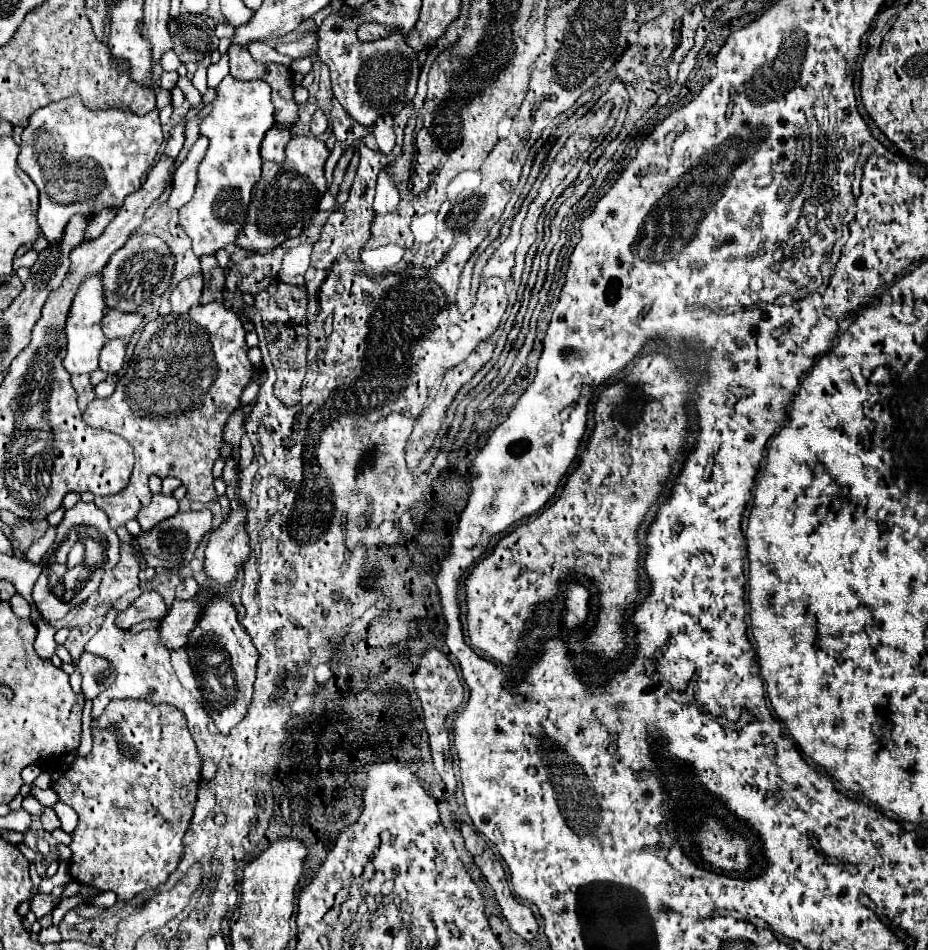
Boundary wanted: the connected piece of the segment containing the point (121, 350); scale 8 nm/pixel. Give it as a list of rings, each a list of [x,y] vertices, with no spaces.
[[[108,341],[102,351],[100,351],[100,369],[104,373],[118,373],[124,365],[124,355],[126,355],[126,343],[120,341]]]

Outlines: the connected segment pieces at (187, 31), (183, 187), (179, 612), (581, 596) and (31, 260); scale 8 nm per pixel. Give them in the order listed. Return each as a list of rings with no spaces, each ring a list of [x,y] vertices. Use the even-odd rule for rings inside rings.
[[[180,13],[178,19],[170,17],[168,27],[174,43],[172,51],[180,57],[182,63],[200,61],[204,55],[210,55],[218,47],[218,39],[212,31],[208,31],[202,15]]]
[[[202,133],[198,135],[196,143],[192,145],[192,149],[188,151],[184,163],[178,167],[178,171],[174,173],[174,185],[172,185],[172,193],[166,201],[166,205],[172,211],[178,211],[182,205],[186,205],[192,199],[192,193],[196,189],[196,169],[200,165],[200,161],[204,159],[208,147],[208,137],[204,137]]]
[[[196,595],[190,601],[176,599],[168,615],[160,621],[160,637],[164,637],[164,645],[170,651],[176,651],[186,645],[188,633],[196,625],[196,617],[200,615],[200,605],[204,603],[202,595]]]
[[[568,585],[568,595],[566,595],[566,627],[578,627],[580,623],[586,621],[588,617],[588,599],[590,593],[582,585]]]
[[[30,249],[30,251],[24,251],[14,263],[14,269],[18,269],[18,267],[32,267],[34,263],[36,263],[36,259],[38,259],[38,251],[34,251],[34,249]]]

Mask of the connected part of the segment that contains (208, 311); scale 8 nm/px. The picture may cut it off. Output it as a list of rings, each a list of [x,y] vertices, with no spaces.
[[[224,301],[194,305],[186,315],[164,315],[154,321],[148,321],[142,327],[142,335],[136,343],[130,361],[120,371],[120,379],[116,383],[114,393],[108,399],[94,399],[88,405],[88,409],[84,411],[84,423],[124,437],[132,445],[136,455],[128,487],[112,497],[96,497],[96,505],[100,505],[100,509],[108,513],[112,529],[118,529],[120,525],[126,525],[126,521],[136,519],[136,513],[150,503],[150,475],[178,477],[188,489],[188,501],[206,503],[216,499],[212,465],[220,457],[220,445],[224,443],[222,429],[230,413],[240,407],[238,399],[242,389],[248,381],[256,377],[256,371],[246,357],[248,345],[244,335],[246,331],[242,327],[242,319]]]

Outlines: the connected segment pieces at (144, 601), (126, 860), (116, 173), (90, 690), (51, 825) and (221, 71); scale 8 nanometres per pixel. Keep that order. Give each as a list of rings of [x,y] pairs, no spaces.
[[[144,591],[126,611],[120,613],[116,619],[116,625],[122,629],[130,629],[136,623],[142,623],[146,619],[162,619],[166,615],[166,603],[156,591]]]
[[[116,699],[92,721],[92,751],[78,757],[70,769],[52,783],[52,789],[70,805],[80,821],[72,833],[72,859],[68,871],[74,881],[98,891],[114,891],[118,899],[130,901],[144,889],[156,889],[176,871],[184,851],[182,839],[194,813],[202,759],[188,731],[186,717],[172,705]]]
[[[78,95],[66,97],[62,101],[50,103],[42,109],[38,109],[30,121],[28,127],[22,133],[22,145],[18,155],[18,165],[28,173],[28,177],[36,183],[40,189],[40,207],[38,207],[38,225],[48,241],[48,245],[62,241],[64,229],[72,215],[88,215],[94,217],[102,209],[108,207],[120,207],[124,199],[140,189],[144,173],[150,169],[152,161],[158,155],[158,149],[162,145],[162,127],[158,121],[158,109],[150,111],[148,115],[140,117],[130,111],[122,109],[104,109],[104,111],[92,111],[88,109]]]
[[[84,651],[80,655],[78,671],[82,673],[82,695],[84,695],[84,699],[98,697],[116,679],[116,671],[108,663],[108,659],[104,659],[100,655],[92,655],[88,651]]]
[[[44,807],[44,811],[40,813],[40,821],[42,821],[42,827],[46,831],[54,831],[56,827],[60,827],[60,819],[56,817],[56,813],[54,813],[52,807]]]
[[[224,53],[218,63],[208,67],[208,87],[218,87],[218,83],[228,75],[228,53]]]

